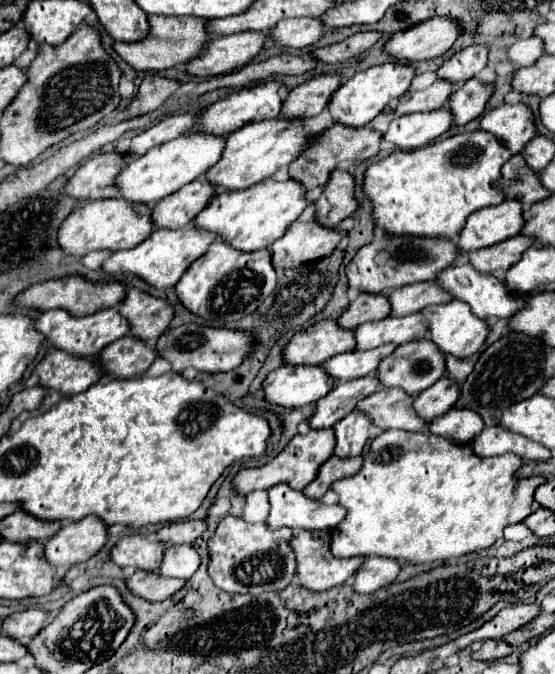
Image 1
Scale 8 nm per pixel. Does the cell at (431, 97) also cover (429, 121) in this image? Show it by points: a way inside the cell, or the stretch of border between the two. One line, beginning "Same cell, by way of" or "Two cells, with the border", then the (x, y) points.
Two cells, with the border (399, 116), (405, 116), (406, 114), (413, 113), (431, 112), (432, 110), (439, 110), (440, 108), (448, 106)

